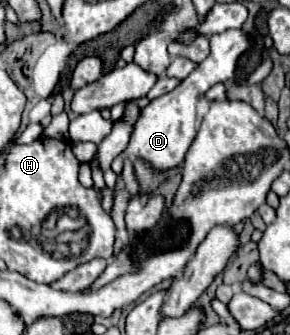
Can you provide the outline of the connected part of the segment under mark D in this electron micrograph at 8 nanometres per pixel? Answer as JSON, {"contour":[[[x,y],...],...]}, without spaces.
{"contour":[[[229,29],[225,33],[211,37],[211,53],[205,61],[201,61],[171,93],[165,93],[163,97],[153,99],[147,107],[139,111],[139,121],[135,121],[135,129],[131,133],[131,141],[127,149],[113,161],[111,169],[121,175],[123,161],[129,157],[137,157],[145,163],[149,163],[155,171],[165,173],[183,163],[183,157],[195,139],[197,133],[197,101],[215,85],[221,81],[227,81],[233,77],[237,59],[243,51],[249,47],[249,37],[243,35],[239,29]]]}

